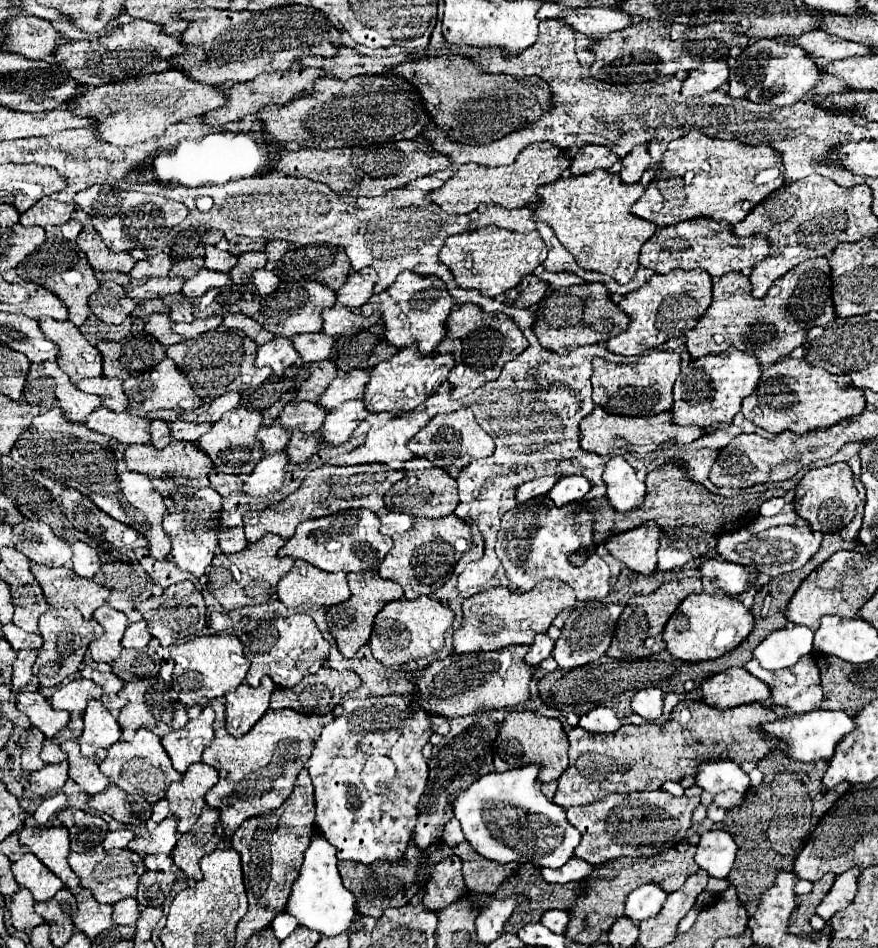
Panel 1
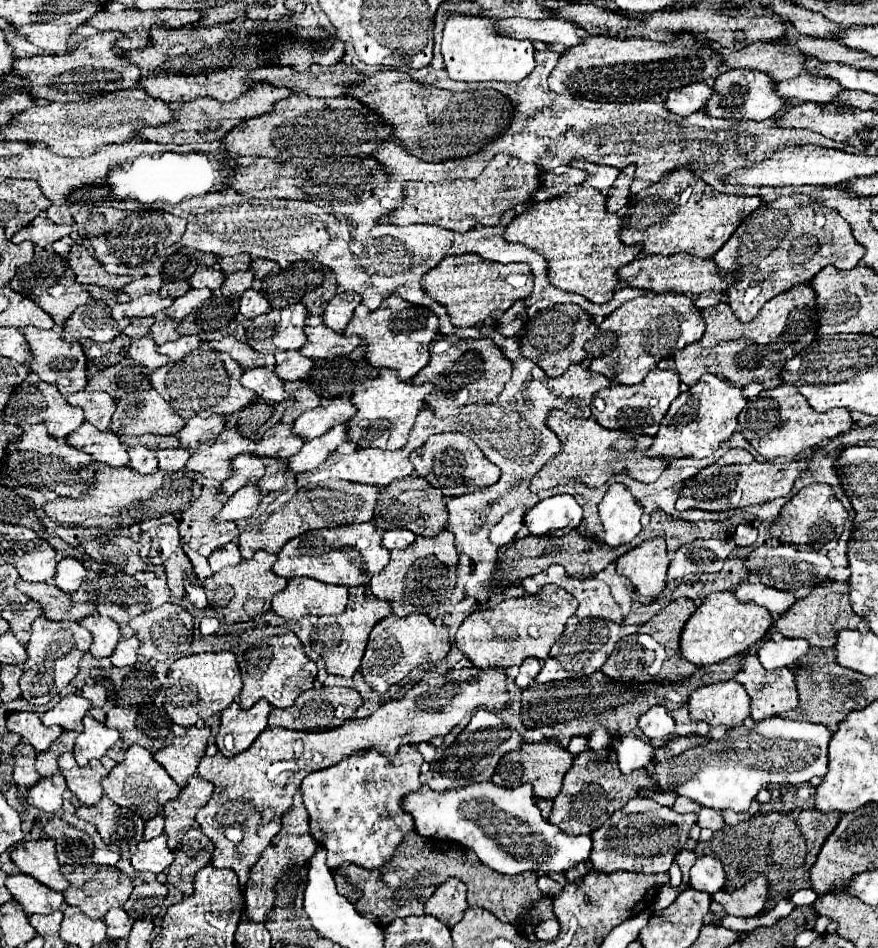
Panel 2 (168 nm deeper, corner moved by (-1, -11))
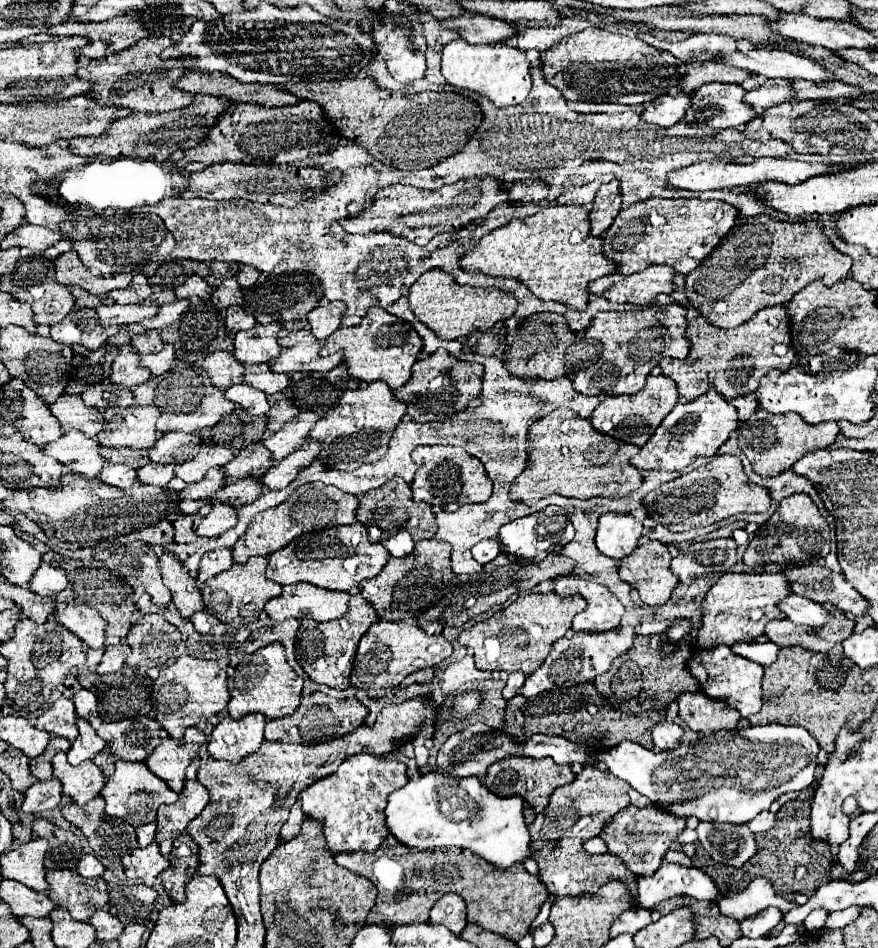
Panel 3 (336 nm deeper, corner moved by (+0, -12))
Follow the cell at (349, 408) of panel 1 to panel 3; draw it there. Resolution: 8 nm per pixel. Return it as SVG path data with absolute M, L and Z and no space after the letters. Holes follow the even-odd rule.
M311 441L311 443L303 445L303 449L291 453L289 457L281 459L279 463L275 463L261 477L263 485L267 485L269 489L283 489L283 487L287 487L299 475L301 469L305 469L307 465L311 465L319 457L319 451L321 451L321 443L319 441Z

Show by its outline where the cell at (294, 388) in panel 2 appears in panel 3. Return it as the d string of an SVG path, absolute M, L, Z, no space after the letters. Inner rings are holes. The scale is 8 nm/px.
M285 393L269 395L269 401L271 401L271 411L267 413L269 415L269 419L267 419L267 429L269 431L279 431L283 427L283 423L287 423L293 415L299 413L293 399L287 397Z

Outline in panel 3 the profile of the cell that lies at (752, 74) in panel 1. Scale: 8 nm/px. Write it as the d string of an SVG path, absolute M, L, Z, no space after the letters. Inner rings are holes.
M707 83L693 93L691 109L687 109L685 121L699 127L735 127L743 129L757 117L755 109L745 103L745 89L735 83Z

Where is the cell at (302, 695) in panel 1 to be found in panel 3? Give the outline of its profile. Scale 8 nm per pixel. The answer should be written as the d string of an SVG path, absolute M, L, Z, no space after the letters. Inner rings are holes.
M311 693L301 697L301 705L295 709L293 715L271 719L265 725L265 739L273 741L287 741L287 743L323 743L337 737L343 737L351 731L355 731L359 725L363 725L367 711L365 705L357 699L335 699L325 693Z

